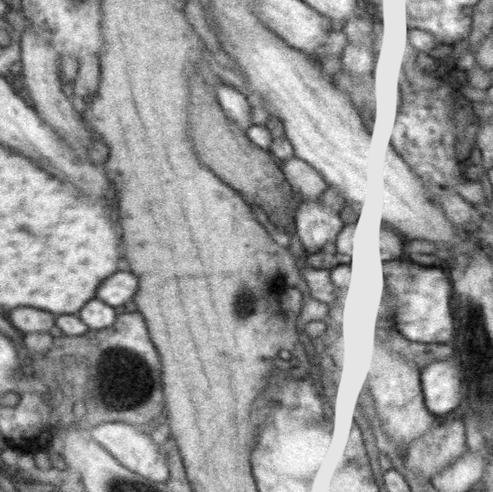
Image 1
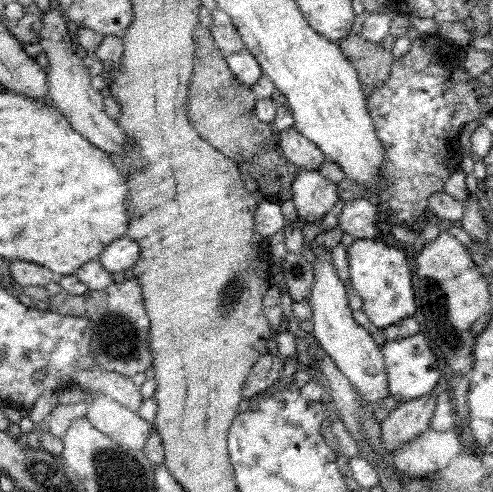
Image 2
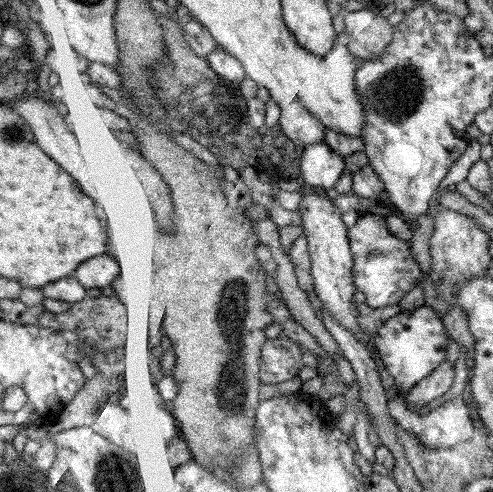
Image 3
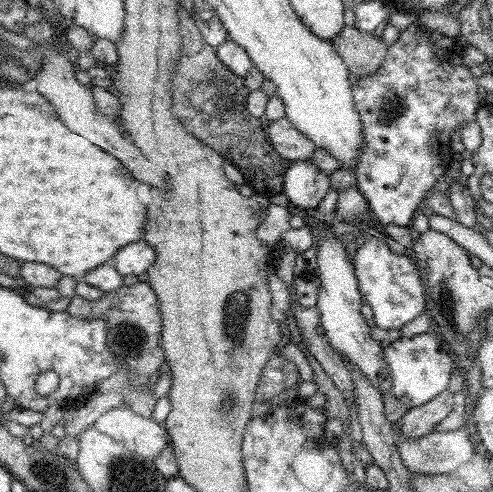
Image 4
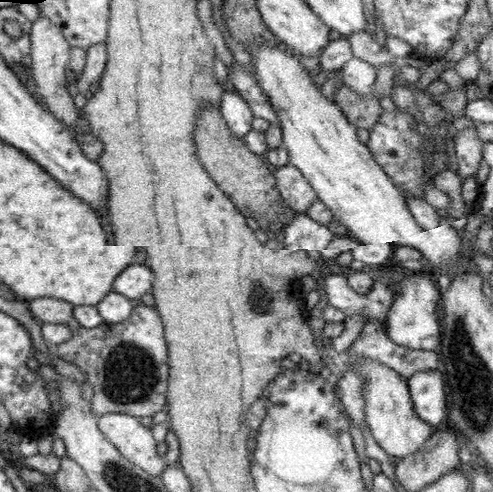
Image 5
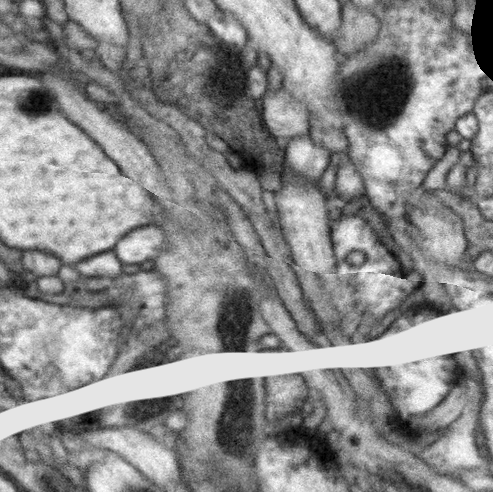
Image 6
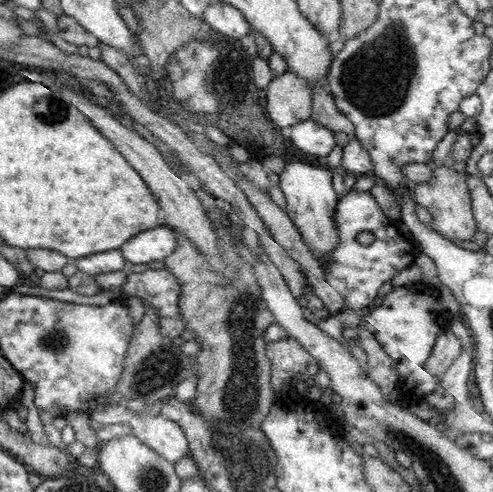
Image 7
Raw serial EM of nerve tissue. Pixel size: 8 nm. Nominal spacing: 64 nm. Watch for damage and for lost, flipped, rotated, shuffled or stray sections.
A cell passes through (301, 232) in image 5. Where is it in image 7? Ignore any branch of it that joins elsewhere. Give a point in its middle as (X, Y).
(308, 136)

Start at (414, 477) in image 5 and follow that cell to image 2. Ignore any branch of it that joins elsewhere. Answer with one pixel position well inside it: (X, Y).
(412, 418)

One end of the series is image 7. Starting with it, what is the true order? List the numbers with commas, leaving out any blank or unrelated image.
7, 6, 3, 4, 2, 1, 5

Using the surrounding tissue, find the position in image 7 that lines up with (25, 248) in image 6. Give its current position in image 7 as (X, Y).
(28, 249)

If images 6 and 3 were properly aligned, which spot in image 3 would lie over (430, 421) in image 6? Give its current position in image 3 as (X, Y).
(425, 391)

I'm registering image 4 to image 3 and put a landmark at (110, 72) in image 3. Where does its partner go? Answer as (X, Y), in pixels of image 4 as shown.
(117, 56)

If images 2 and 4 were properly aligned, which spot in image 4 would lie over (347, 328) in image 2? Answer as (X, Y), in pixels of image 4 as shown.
(357, 332)

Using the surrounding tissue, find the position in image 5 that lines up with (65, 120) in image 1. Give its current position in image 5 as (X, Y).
(65, 113)

